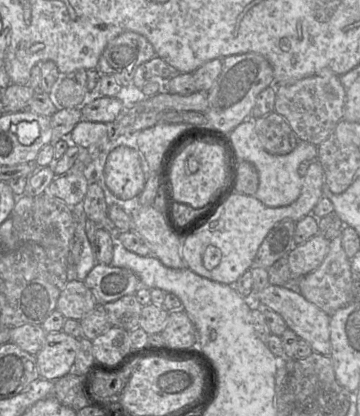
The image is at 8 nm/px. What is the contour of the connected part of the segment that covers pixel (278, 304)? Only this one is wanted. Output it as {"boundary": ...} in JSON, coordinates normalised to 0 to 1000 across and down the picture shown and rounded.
{"boundary":[[[747,683],[717,707],[717,726],[783,760],[797,788],[850,817],[869,846],[917,856],[917,764],[833,702]]]}

